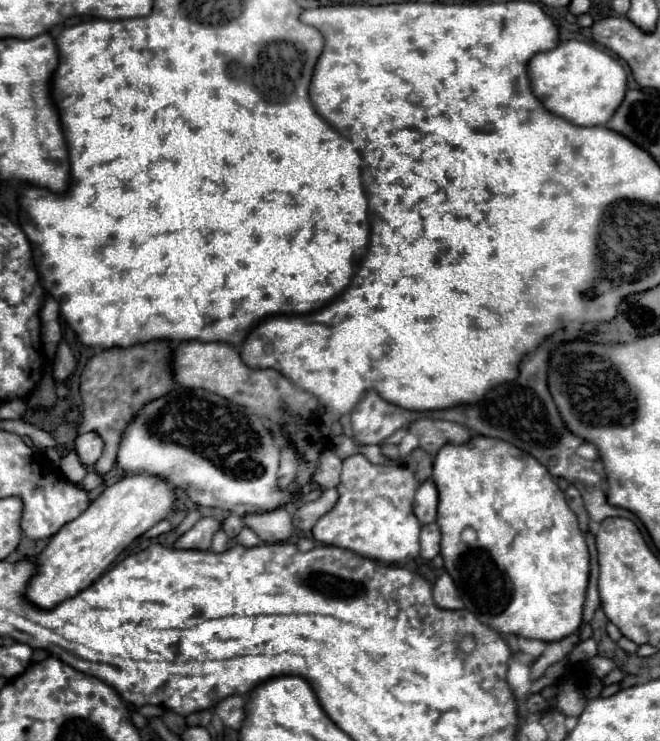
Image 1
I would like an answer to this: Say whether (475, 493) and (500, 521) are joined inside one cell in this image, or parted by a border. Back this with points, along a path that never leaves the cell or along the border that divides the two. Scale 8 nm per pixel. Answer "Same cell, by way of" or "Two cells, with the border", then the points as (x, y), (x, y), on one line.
Same cell, by way of (491, 518)

